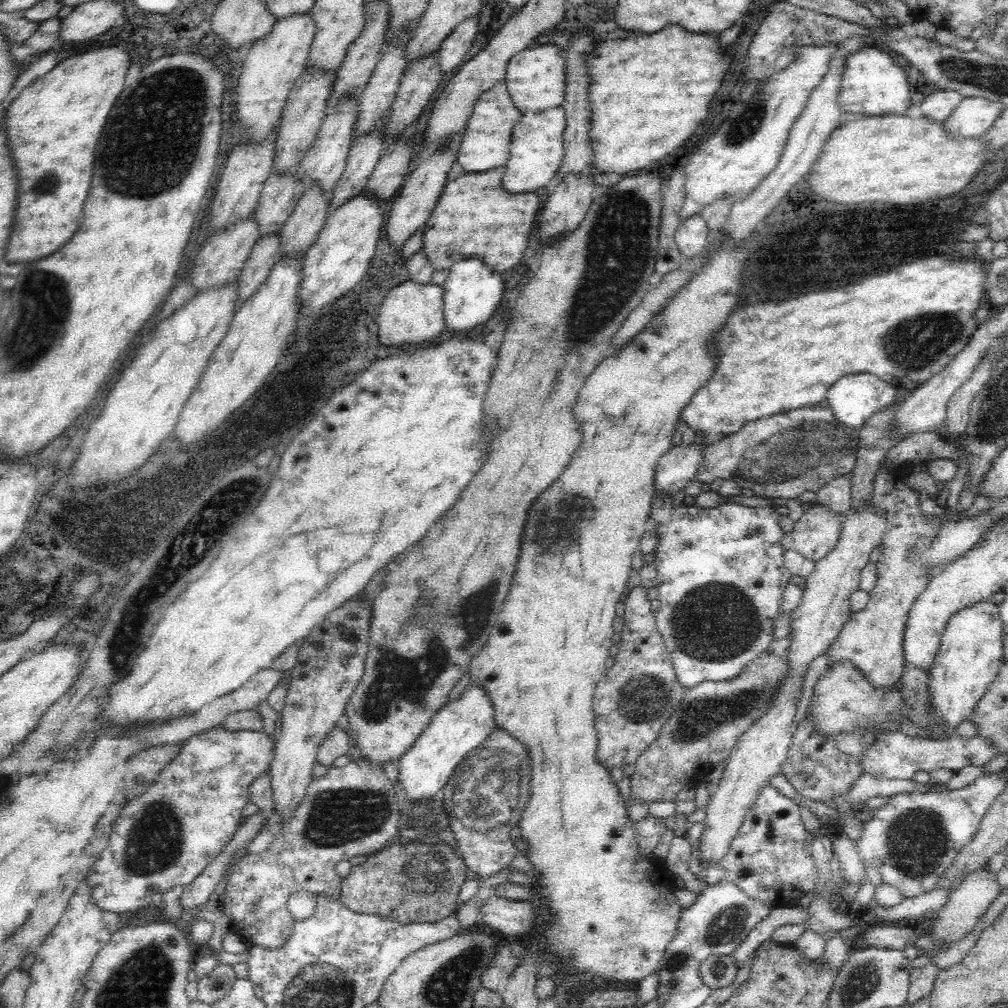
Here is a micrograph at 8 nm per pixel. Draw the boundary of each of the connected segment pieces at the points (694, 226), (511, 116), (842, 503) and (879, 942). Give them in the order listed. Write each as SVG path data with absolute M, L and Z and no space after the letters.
M694 215L685 218L685 221L679 221L675 241L684 258L689 259L700 254L710 241L706 221L701 215Z
M504 81L480 94L459 140L456 160L462 165L464 172L479 173L504 166L504 162L508 160L508 142L511 142L514 124L522 115L513 103Z
M853 473L840 475L834 478L832 482L828 482L816 493L817 498L813 504L822 505L823 508L828 508L837 516L844 516L848 511L852 510L852 476Z
M880 926L862 932L862 946L880 947L881 949L900 950L904 949L909 942L914 944L920 936L910 927Z

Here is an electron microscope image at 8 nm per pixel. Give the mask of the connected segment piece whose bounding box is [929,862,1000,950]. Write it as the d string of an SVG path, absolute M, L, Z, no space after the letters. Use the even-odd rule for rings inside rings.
M986 862L983 867L968 873L967 877L964 877L955 887L952 887L946 895L946 904L935 912L937 915L929 931L932 938L943 942L939 950L946 950L954 942L958 942L966 934L972 932L972 929L986 914L986 910L990 908L992 902L1000 895L1000 884L997 881L996 873L988 871Z

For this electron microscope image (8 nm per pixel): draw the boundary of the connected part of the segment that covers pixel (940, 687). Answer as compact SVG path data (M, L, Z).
M991 598L964 607L948 620L938 647L936 658L932 662L929 673L929 693L934 708L934 716L948 724L948 733L954 734L955 728L971 717L977 702L983 697L988 685L996 680L1003 659L1003 622L999 613L999 606L992 603Z

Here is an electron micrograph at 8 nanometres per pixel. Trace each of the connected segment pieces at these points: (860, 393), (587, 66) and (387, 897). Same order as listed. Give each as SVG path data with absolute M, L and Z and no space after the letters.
M854 373L840 377L828 389L826 400L836 420L844 423L853 430L857 431L874 413L878 413L880 409L891 405L894 400L900 396L897 387L884 382L874 374L870 373Z
M666 26L663 30L657 31L656 33L650 33L650 36L648 38L626 38L626 40L608 40L608 42L602 42L602 44L598 44L596 46L596 52L594 52L594 56L590 58L590 62L587 62L587 56L586 60L584 60L584 70L586 71L586 74L589 74L589 82L585 86L585 96L588 97L588 108L589 112L592 113L592 118L589 119L588 122L588 137L590 141L590 153L589 156L594 156L594 164L596 164L596 168L599 170L602 170L602 172L620 172L620 176L625 176L626 172L632 172L632 170L640 170L641 168L644 168L648 165L651 165L653 162L656 162L657 160L662 160L664 156L668 154L674 154L674 150L678 150L696 130L698 130L698 126L702 124L702 120L706 118L706 114L708 114L708 106L710 106L710 102L714 100L714 96L716 96L716 90L720 88L720 84L722 84L722 78L726 76L726 72L728 72L728 68L730 68L730 56L724 56L722 52L720 52L720 45L717 42L716 38L717 34L693 34L692 32L689 32L688 30L685 30L684 28L681 28L680 26Z
M417 841L402 844L389 844L381 851L370 854L367 860L358 865L352 865L348 876L341 880L339 900L344 906L361 914L376 914L380 918L394 918L400 923L438 922L454 914L455 896L465 882L466 866L463 860L458 859L452 852L450 845L445 842L431 845L427 841Z

